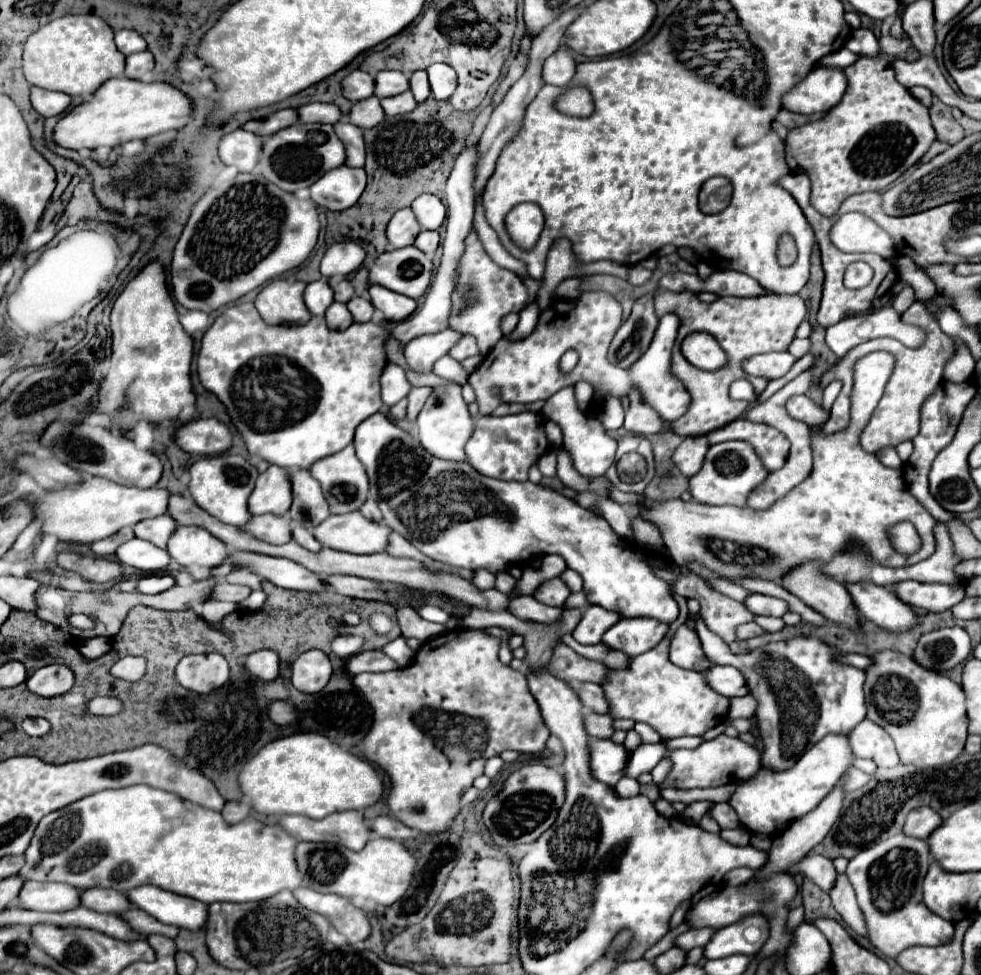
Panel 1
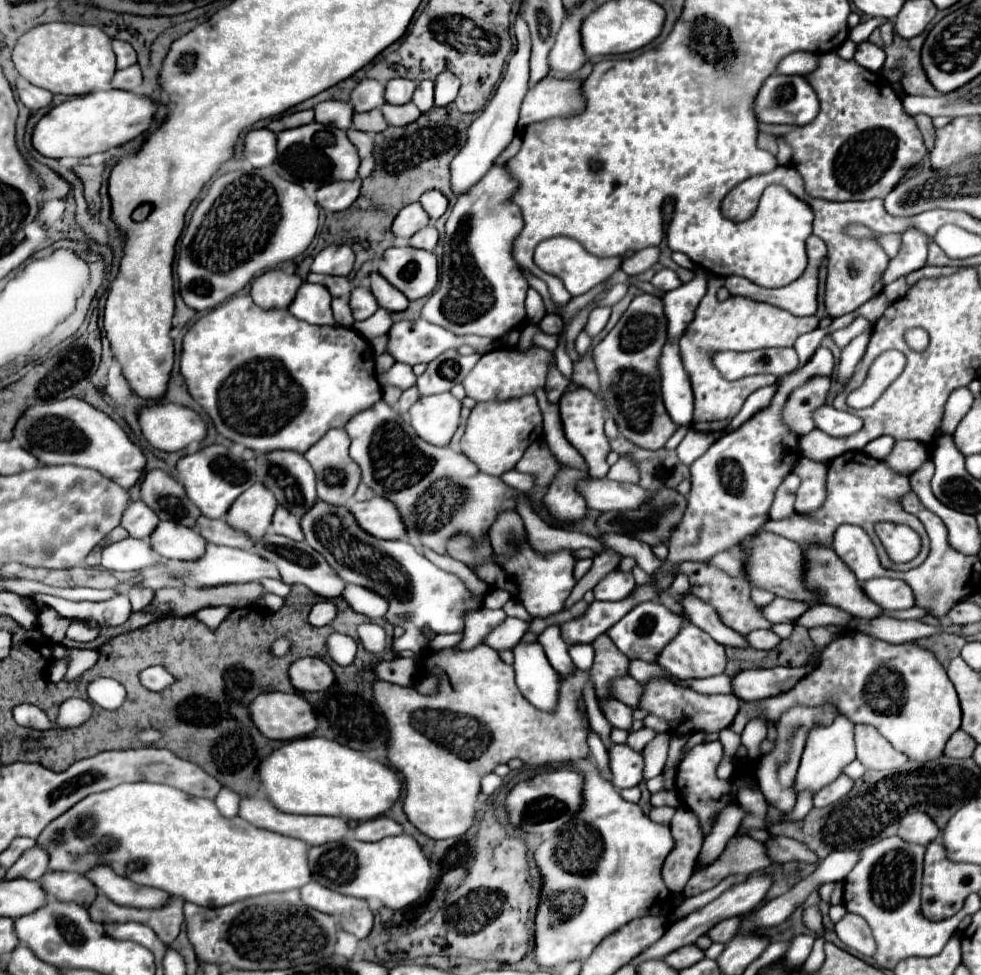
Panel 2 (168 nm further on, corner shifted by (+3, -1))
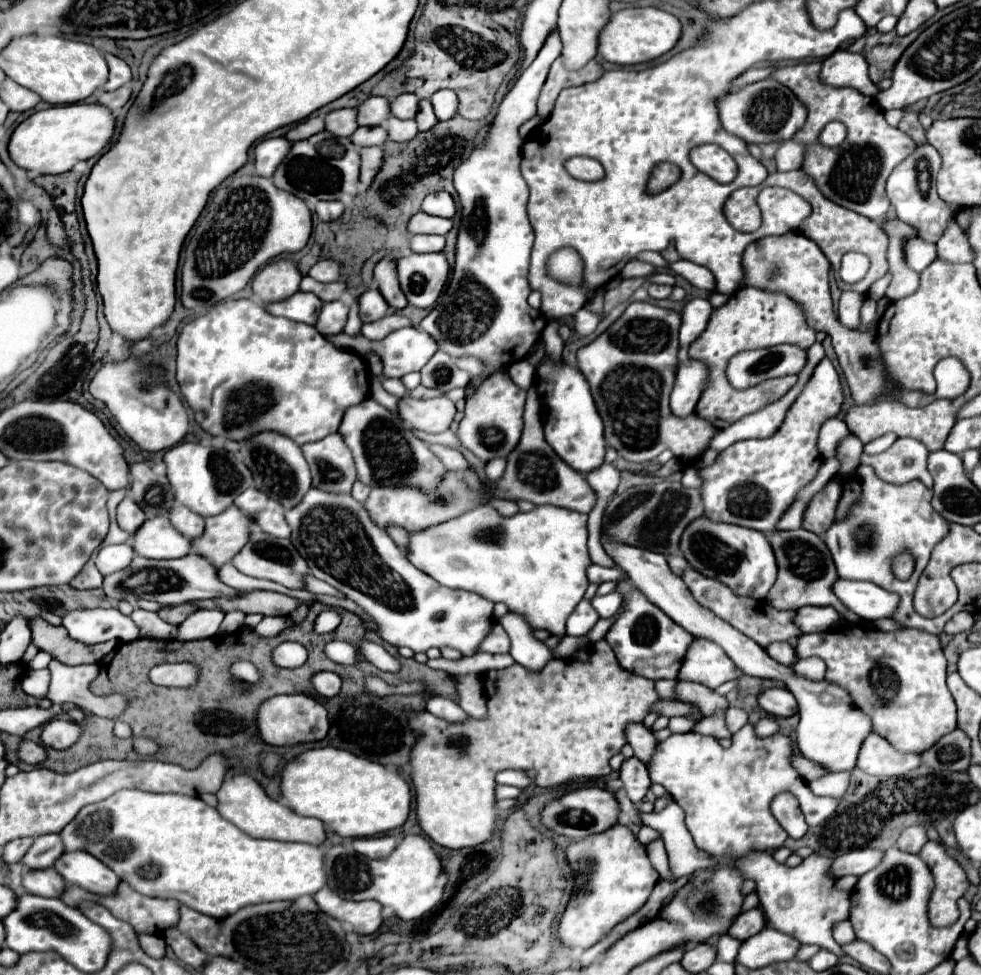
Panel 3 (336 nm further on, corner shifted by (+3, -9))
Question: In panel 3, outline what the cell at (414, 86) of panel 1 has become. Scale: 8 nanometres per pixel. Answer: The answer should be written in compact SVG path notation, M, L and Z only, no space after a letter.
M420 100L418 104L418 114L416 114L416 124L418 124L418 130L430 130L434 124L438 122L438 118L434 116L434 110L432 110L432 104L430 100Z

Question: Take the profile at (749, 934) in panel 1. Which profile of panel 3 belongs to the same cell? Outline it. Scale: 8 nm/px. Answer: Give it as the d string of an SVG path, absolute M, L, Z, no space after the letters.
M852 850L850 854L842 854L842 858L834 858L830 868L830 878L838 880L842 876L862 876L880 864L884 852L880 850Z

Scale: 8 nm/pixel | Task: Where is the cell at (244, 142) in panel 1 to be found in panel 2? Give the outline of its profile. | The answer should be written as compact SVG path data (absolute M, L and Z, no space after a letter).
M268 128L248 132L244 140L244 156L254 168L270 166L276 160L276 134Z

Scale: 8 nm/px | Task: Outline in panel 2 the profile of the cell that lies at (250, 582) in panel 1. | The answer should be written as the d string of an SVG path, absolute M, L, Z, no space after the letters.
M265 579L264 588L268 593L273 593L283 598L287 597L291 591L289 585L287 586L281 580L276 579Z

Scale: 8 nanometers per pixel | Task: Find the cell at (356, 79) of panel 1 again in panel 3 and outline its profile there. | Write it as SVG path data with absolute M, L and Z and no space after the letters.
M370 96L358 106L358 126L380 126L390 116L390 102L382 96Z

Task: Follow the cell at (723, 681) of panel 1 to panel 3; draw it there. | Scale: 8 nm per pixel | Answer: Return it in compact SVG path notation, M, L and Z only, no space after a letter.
M784 686L762 690L762 694L758 694L758 704L770 716L792 716L798 710L794 694Z

